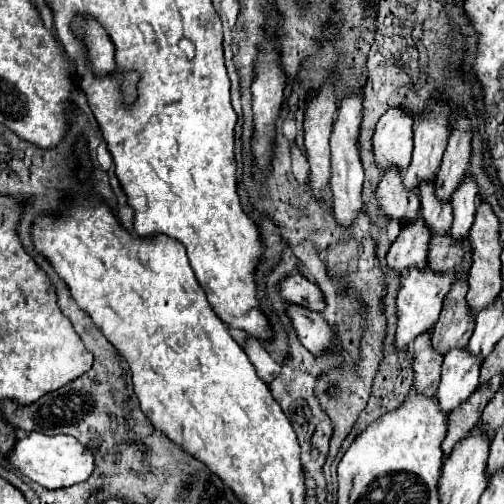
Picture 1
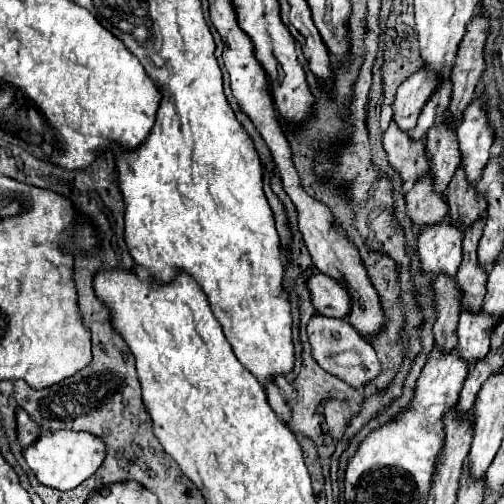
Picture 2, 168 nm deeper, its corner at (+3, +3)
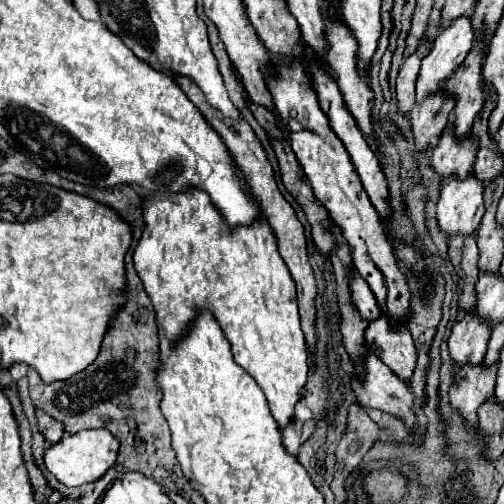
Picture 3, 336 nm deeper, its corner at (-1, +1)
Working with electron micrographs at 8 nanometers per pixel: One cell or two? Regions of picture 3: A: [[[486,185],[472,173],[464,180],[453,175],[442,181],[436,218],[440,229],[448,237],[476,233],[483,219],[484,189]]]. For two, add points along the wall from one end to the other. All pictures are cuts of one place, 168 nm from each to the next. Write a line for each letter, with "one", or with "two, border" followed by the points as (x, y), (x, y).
A: one

